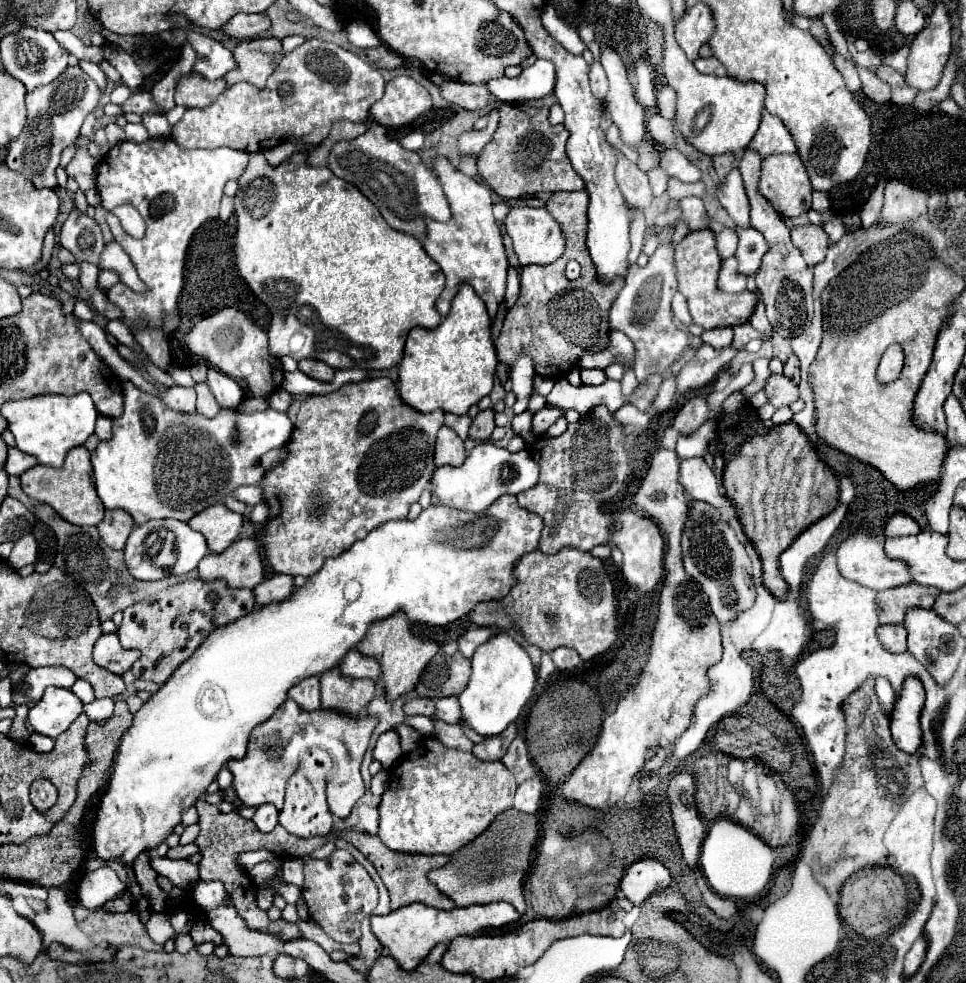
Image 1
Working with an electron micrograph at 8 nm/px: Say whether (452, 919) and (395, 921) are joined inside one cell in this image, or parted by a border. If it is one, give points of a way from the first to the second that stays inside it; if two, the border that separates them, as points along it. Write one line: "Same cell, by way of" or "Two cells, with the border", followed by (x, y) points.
Same cell, by way of (441, 929)

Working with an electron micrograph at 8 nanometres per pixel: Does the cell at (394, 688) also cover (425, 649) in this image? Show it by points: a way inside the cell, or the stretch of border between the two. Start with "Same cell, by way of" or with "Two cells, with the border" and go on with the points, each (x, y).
Same cell, by way of (396, 689)

